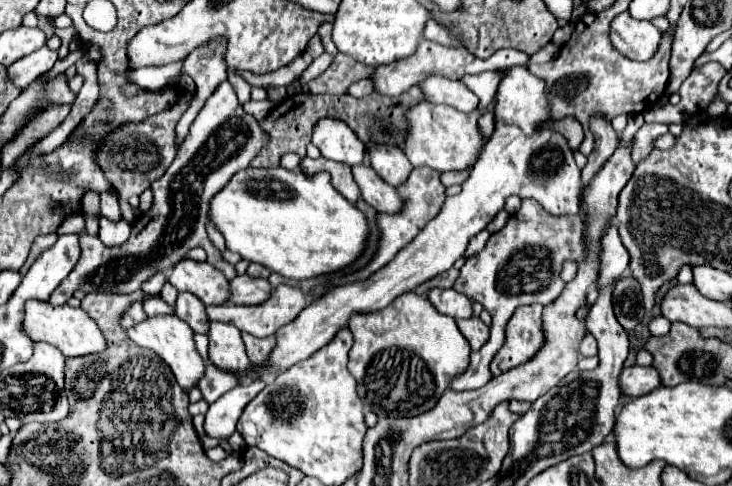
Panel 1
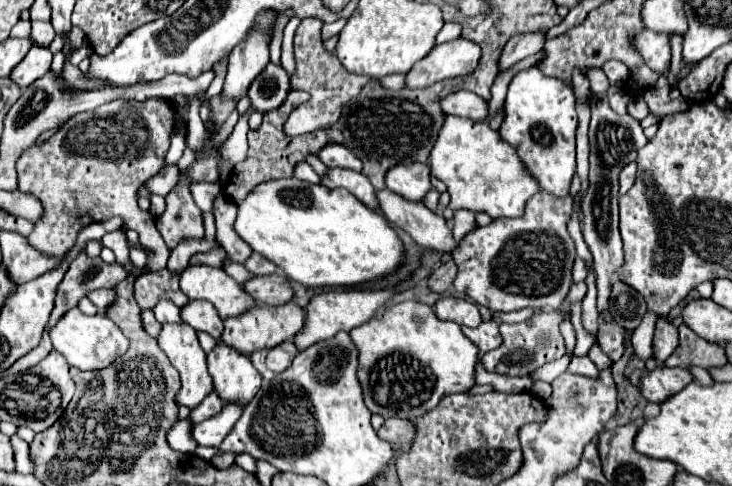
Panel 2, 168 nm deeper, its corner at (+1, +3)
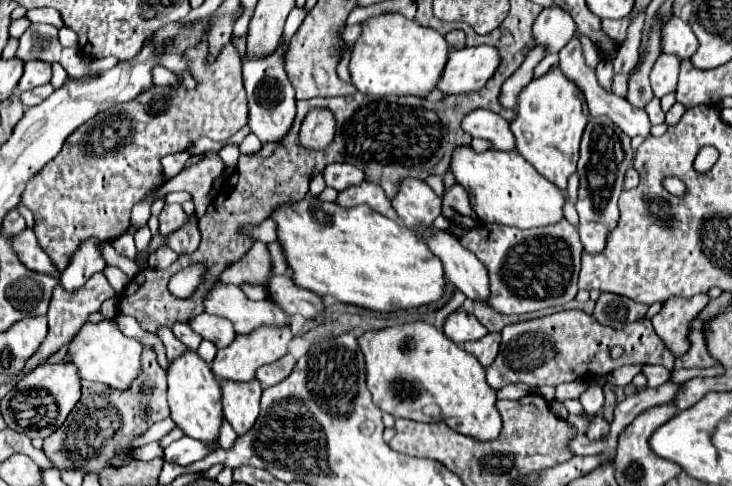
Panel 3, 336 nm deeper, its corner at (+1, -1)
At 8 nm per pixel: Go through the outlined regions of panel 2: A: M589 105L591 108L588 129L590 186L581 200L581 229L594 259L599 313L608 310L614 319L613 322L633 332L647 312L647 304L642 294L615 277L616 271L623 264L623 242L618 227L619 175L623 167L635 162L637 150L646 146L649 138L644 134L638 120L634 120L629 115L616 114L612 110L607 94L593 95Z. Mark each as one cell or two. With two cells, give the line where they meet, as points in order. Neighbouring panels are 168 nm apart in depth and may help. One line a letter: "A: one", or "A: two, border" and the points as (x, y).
A: two, border (615, 277), (610, 283), (607, 309)

